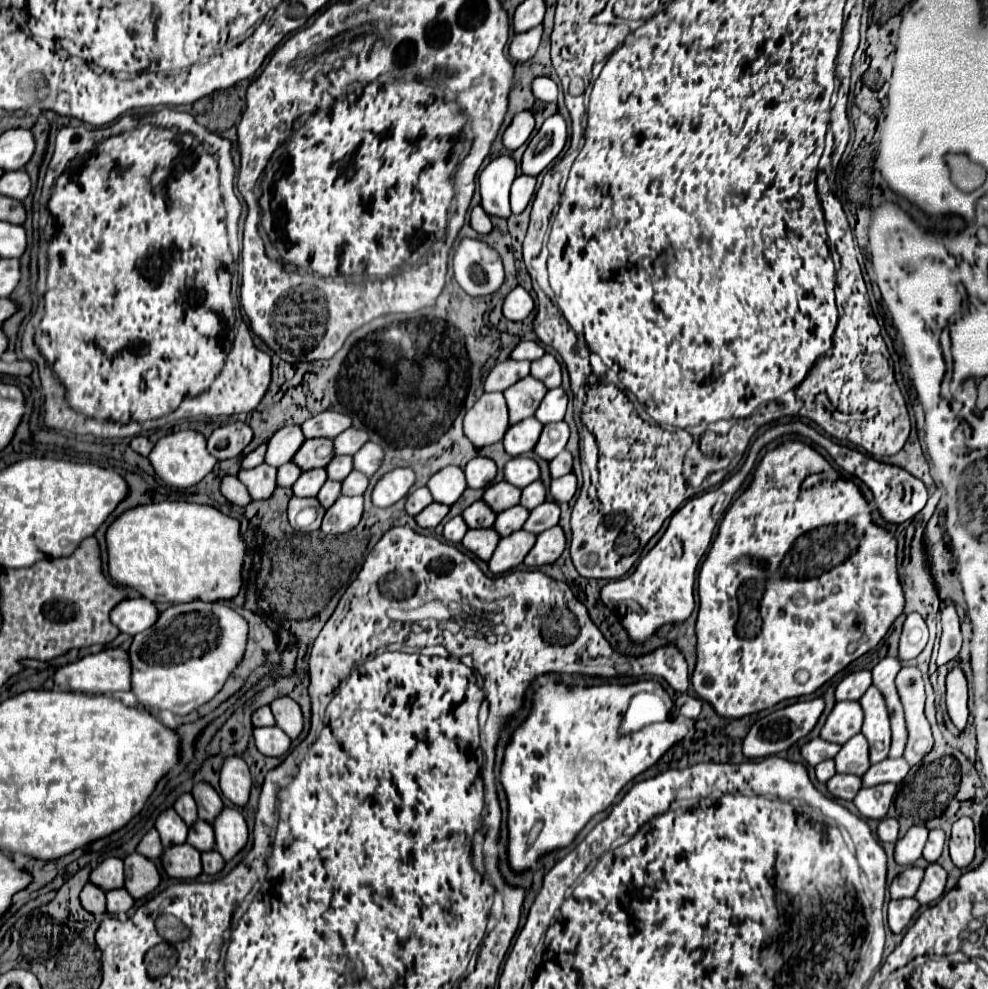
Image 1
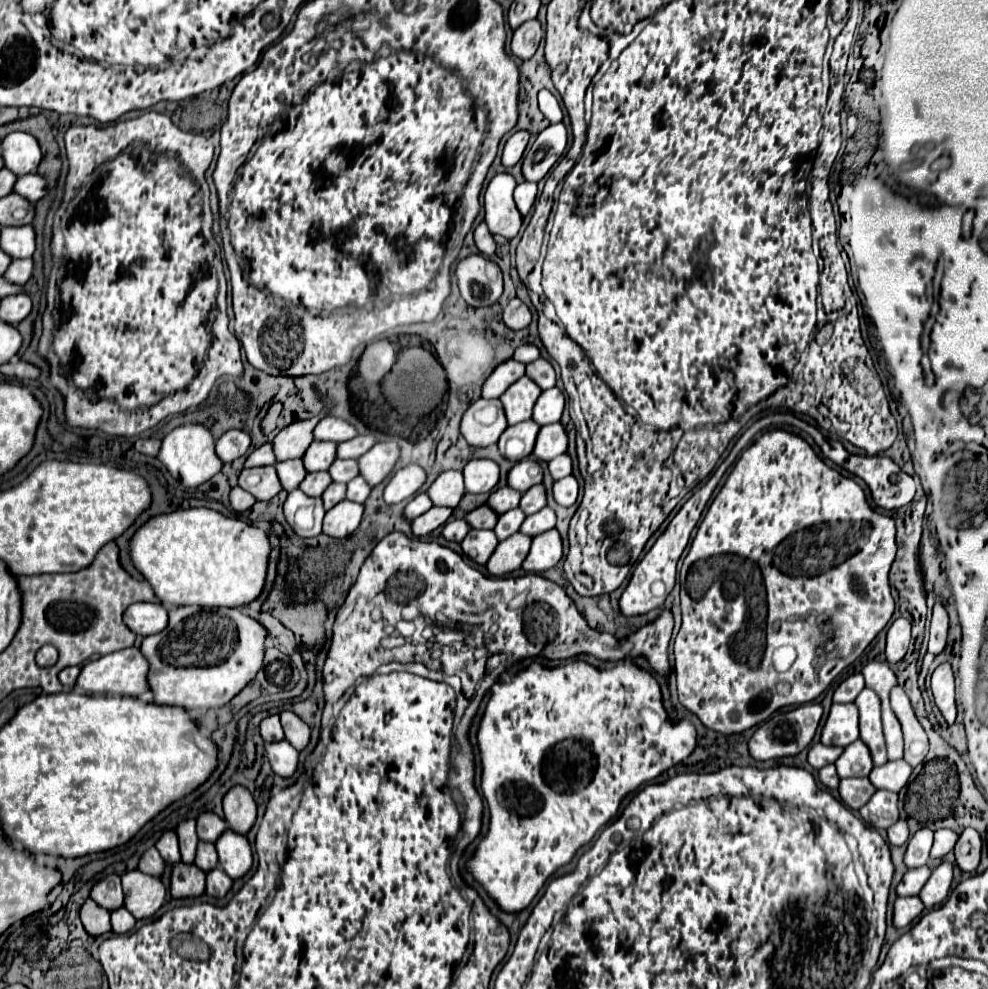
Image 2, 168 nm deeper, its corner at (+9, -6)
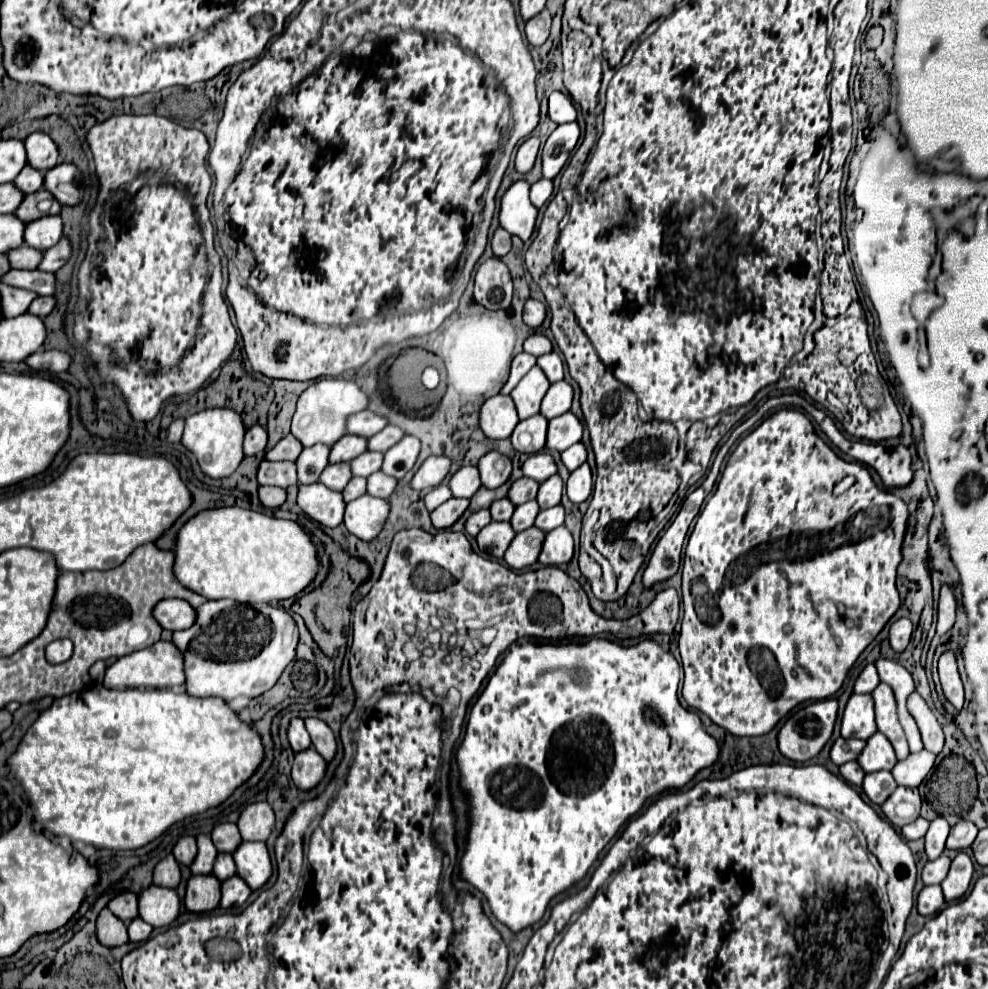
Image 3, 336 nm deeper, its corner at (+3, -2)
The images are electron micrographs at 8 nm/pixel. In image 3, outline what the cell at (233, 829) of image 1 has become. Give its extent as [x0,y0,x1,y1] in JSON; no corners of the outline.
[233,842,273,890]

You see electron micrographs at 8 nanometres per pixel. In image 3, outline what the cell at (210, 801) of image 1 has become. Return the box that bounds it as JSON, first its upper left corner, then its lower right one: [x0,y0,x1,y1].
[211,824,243,854]

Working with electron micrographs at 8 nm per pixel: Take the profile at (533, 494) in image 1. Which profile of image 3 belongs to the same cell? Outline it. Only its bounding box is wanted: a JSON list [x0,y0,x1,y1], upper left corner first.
[537,474,563,510]

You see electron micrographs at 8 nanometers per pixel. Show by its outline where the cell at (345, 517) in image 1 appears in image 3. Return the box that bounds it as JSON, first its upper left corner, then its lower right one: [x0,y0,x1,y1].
[343,494,391,542]

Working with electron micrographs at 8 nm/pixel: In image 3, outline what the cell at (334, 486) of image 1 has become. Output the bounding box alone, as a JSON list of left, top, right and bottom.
[343,478,367,502]

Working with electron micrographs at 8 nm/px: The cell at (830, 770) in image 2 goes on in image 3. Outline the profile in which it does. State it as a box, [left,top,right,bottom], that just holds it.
[839,762,865,786]

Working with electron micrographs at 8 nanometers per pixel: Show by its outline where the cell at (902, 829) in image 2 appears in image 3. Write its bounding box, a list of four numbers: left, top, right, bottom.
[903,818,929,840]

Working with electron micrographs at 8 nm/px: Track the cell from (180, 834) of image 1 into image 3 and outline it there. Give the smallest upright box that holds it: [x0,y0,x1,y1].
[173,836,197,866]

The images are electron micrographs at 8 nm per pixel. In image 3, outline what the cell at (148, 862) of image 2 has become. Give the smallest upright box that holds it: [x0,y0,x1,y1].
[153,854,181,888]

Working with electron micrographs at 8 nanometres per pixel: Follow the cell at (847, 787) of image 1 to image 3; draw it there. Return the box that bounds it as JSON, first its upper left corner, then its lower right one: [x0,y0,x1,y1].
[863,770,897,804]

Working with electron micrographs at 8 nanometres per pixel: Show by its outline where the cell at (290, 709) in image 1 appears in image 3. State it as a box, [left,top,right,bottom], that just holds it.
[305,718,337,762]

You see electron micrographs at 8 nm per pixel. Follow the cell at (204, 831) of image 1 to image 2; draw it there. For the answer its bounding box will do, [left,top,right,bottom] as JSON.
[195,840,217,872]

